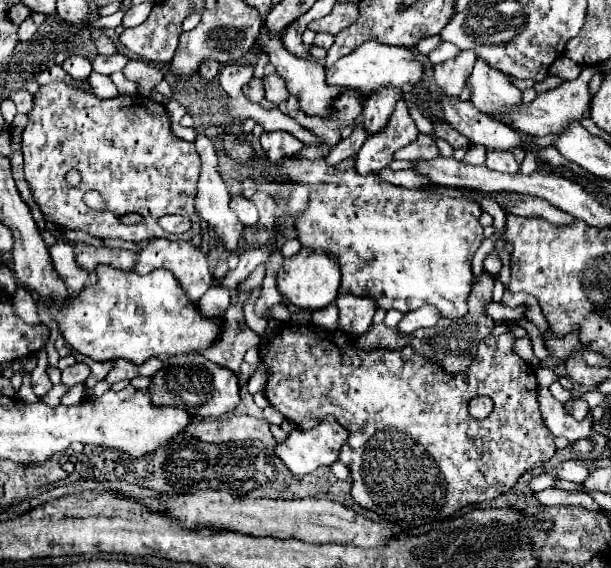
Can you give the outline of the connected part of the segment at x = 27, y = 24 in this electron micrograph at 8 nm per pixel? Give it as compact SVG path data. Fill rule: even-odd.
M32 18L24 20L24 22L18 26L18 38L20 38L22 42L28 42L28 40L34 36L34 32L36 32L36 24L32 22Z

